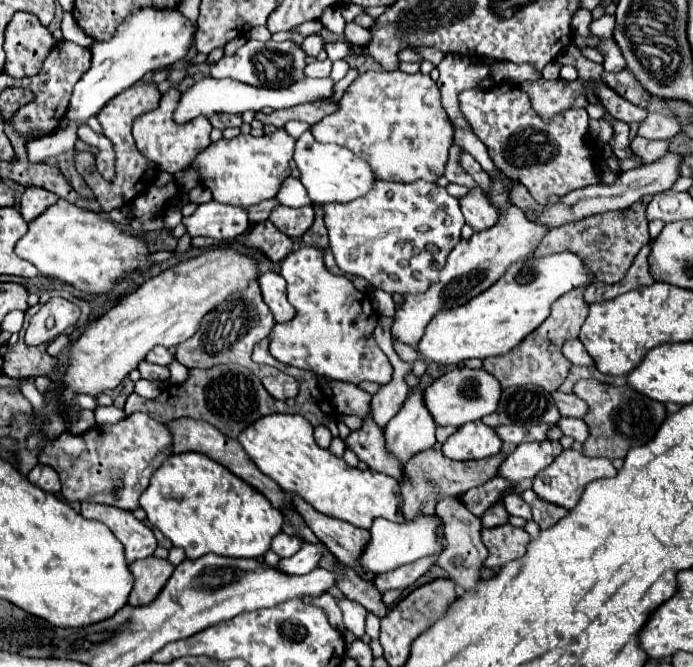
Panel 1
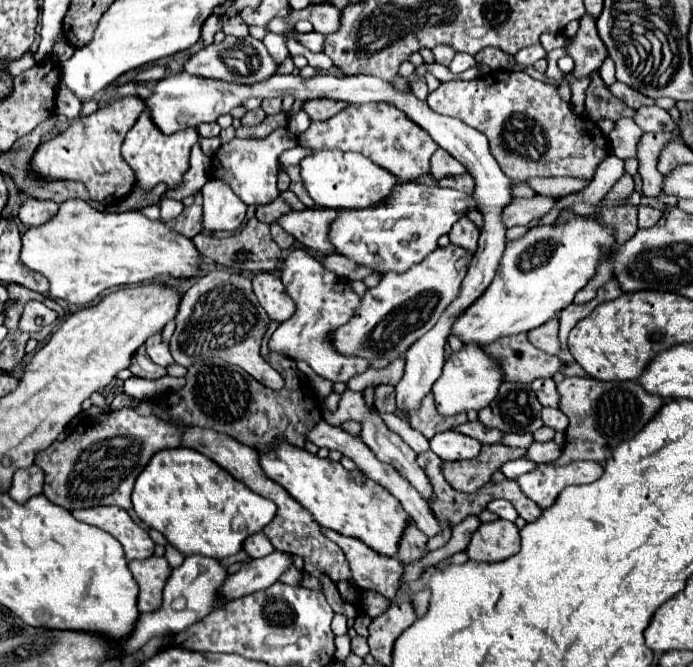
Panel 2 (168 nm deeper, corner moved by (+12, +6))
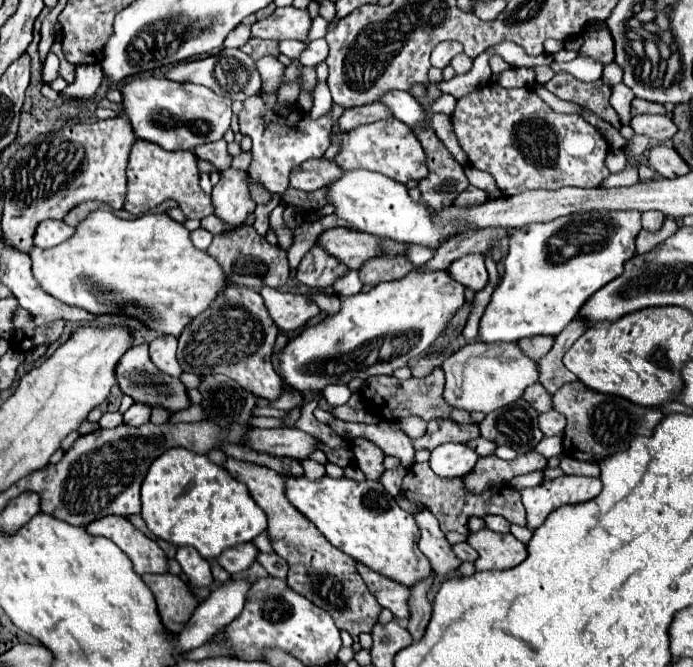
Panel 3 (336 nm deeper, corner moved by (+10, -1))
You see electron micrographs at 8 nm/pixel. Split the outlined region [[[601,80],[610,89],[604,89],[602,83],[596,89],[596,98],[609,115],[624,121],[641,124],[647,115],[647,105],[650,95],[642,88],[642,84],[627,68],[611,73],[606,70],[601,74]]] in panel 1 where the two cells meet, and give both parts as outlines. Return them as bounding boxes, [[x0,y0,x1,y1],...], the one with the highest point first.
[[601,68,651,109],[595,83,647,124]]

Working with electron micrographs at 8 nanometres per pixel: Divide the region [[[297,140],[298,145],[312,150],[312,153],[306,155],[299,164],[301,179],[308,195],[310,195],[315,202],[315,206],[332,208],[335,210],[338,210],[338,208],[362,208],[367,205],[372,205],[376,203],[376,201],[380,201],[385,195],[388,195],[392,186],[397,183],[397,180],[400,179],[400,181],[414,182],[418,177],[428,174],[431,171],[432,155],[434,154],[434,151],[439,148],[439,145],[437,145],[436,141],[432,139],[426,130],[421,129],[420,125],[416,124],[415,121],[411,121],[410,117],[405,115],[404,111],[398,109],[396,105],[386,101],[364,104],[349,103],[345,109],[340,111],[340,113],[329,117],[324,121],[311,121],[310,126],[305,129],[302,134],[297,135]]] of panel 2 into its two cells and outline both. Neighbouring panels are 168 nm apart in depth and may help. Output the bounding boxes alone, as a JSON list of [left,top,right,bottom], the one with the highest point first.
[[297,101,439,182],[300,149,397,208]]

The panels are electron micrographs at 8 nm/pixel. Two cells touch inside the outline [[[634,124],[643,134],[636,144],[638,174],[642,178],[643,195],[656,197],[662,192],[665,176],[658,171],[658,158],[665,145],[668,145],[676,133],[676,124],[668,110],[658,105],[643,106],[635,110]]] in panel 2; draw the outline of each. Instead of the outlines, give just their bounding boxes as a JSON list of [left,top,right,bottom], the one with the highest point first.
[[633,105,676,133],[635,132,673,197]]

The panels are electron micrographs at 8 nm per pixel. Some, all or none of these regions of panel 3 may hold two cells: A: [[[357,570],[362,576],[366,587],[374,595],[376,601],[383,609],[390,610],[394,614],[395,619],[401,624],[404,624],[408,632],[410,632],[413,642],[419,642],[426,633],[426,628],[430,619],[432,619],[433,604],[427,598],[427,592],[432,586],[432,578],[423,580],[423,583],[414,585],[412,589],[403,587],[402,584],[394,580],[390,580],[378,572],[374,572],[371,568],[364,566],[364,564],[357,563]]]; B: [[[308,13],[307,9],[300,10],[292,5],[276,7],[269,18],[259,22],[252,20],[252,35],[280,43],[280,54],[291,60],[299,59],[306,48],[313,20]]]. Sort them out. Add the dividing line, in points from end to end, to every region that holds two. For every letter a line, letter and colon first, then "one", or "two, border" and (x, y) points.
A: two, border (410, 589), (408, 600), (409, 617), (405, 624)
B: two, border (279, 42), (282, 39), (291, 38), (305, 43)

